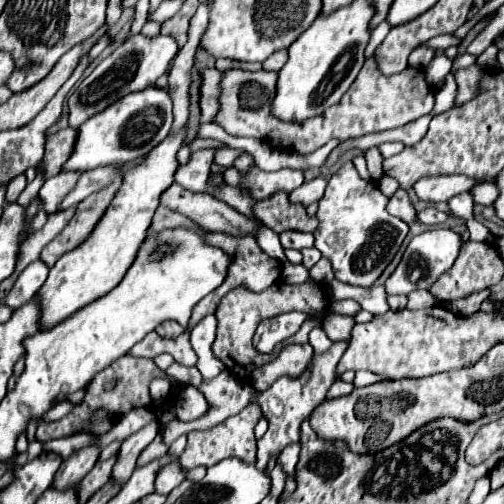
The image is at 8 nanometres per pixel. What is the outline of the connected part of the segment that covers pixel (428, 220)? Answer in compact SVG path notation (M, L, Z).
M428 207L428 209L424 209L424 211L418 213L418 221L426 223L426 225L440 225L440 223L444 223L446 219L448 219L448 213L438 211L436 207Z

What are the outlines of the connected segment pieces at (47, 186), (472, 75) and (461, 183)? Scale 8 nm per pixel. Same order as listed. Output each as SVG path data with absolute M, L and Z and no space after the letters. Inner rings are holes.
M58 173L56 177L46 179L40 189L40 197L46 197L46 209L50 209L50 213L54 213L64 197L76 187L80 175L82 173Z
M478 65L466 67L466 69L458 69L456 71L456 83L458 83L458 97L456 97L456 105L466 103L476 91L478 91L478 81L480 81L480 73L482 69Z
M436 175L436 177L422 177L422 181L414 185L414 191L422 201L440 203L448 201L458 193L464 193L466 189L470 189L470 185L476 183L478 181L470 181L470 177L462 175Z

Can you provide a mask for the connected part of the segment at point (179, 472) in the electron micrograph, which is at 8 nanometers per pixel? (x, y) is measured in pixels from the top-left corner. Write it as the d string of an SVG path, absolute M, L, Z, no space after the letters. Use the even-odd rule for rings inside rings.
M170 461L168 465L164 465L158 473L156 473L156 481L154 481L154 489L156 493L168 495L174 487L178 487L186 477L186 471L180 467L178 461Z

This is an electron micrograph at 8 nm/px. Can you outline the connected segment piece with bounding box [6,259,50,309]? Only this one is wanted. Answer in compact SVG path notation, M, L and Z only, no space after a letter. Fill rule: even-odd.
M34 261L34 263L30 263L24 271L22 271L22 275L18 277L18 281L14 283L14 287L12 287L12 291L8 293L8 297L6 297L6 305L10 307L10 309L18 309L20 305L24 305L24 303L28 303L32 297L34 297L34 293L42 287L42 283L46 281L46 277L48 277L48 265L44 263L44 261Z

